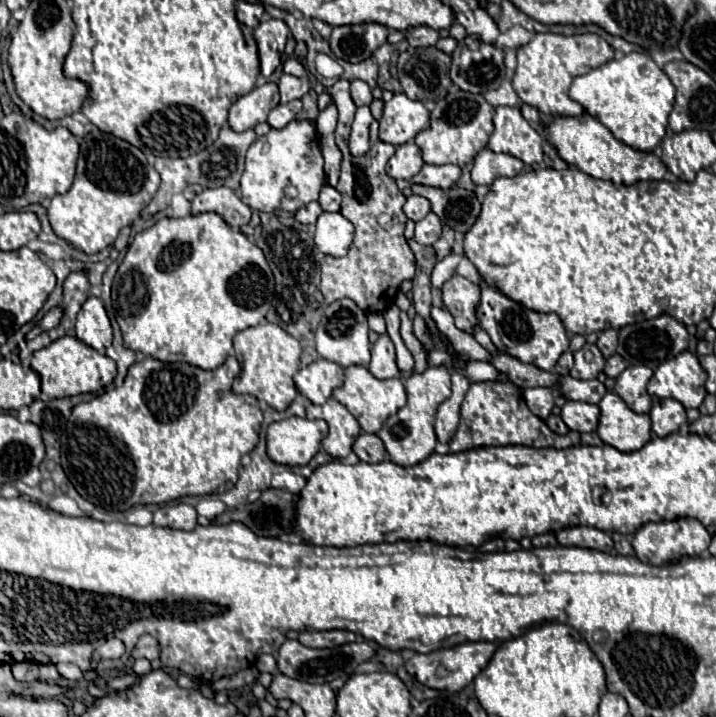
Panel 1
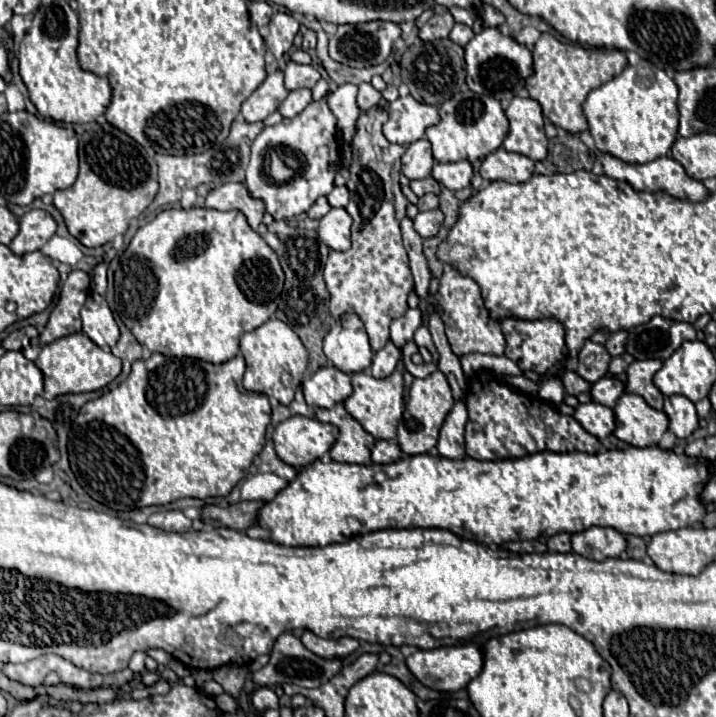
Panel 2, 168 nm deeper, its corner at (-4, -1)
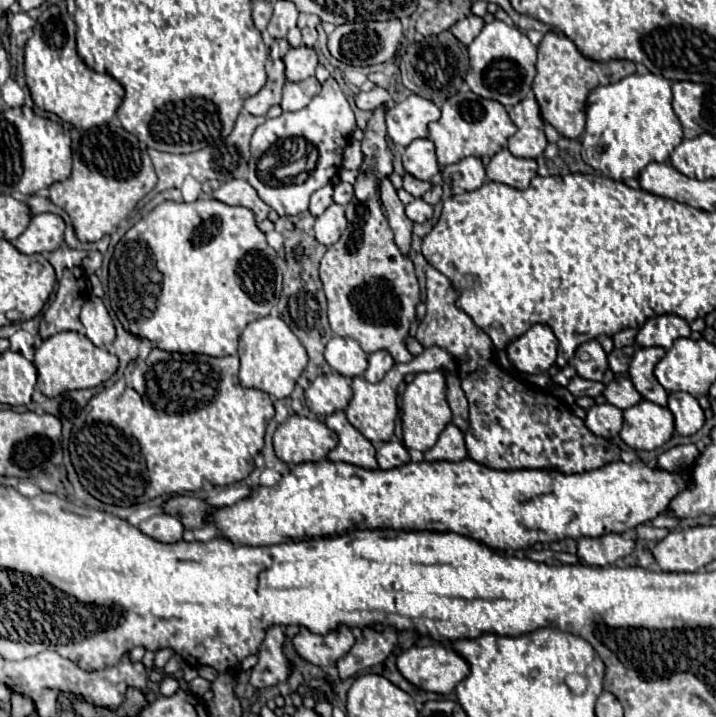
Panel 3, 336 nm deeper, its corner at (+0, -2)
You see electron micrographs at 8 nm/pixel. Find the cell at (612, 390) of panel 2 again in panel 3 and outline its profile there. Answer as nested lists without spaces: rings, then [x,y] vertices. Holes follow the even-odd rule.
[[[624,376],[614,378],[614,380],[606,386],[604,396],[606,396],[606,400],[608,400],[610,404],[614,404],[614,406],[620,408],[620,410],[632,408],[634,404],[640,404],[640,402],[642,402],[642,396],[640,396],[640,392],[634,388],[632,380],[630,380],[630,378],[624,378]]]

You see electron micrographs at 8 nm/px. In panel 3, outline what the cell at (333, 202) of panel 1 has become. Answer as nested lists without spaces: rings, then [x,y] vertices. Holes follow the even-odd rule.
[[[340,182],[340,184],[334,188],[334,202],[336,202],[336,204],[344,204],[344,206],[346,206],[352,196],[354,196],[354,188],[352,188],[352,184],[348,184],[348,182]]]

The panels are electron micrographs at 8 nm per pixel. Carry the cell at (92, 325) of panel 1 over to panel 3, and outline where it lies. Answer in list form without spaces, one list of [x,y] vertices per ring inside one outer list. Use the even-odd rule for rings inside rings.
[[[92,296],[86,300],[86,304],[82,306],[82,312],[80,312],[80,322],[84,324],[84,334],[96,346],[106,348],[114,342],[114,338],[116,338],[114,322],[100,298]]]

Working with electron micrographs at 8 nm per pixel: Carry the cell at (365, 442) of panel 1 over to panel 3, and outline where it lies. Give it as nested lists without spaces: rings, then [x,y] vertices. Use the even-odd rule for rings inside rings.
[[[390,440],[390,442],[384,442],[378,446],[376,460],[378,460],[380,468],[396,468],[396,466],[410,462],[410,452],[402,442]]]

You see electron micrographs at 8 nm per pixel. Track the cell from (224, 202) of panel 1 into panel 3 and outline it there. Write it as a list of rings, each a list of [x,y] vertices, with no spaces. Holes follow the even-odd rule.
[[[240,178],[222,184],[218,190],[212,192],[212,198],[220,200],[224,204],[230,204],[230,206],[250,208],[256,214],[256,222],[262,222],[270,212],[270,206],[260,200],[256,190],[246,180],[240,180]]]

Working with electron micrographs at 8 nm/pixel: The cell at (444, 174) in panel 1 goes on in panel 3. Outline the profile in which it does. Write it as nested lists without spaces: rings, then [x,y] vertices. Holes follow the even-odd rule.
[[[464,158],[462,162],[442,168],[442,178],[450,186],[478,190],[486,182],[486,166],[480,158]]]

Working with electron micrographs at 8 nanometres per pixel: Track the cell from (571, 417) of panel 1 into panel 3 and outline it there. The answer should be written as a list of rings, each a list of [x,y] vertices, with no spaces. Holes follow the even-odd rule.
[[[596,404],[586,414],[586,426],[602,438],[614,438],[622,428],[622,410],[612,404]]]

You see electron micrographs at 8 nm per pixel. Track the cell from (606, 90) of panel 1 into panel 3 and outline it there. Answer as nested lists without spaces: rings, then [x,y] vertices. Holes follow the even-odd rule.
[[[632,74],[616,84],[598,86],[588,96],[586,130],[582,134],[582,160],[598,174],[612,180],[634,180],[650,162],[668,162],[672,150],[682,142],[682,126],[672,110],[670,82],[656,74]]]

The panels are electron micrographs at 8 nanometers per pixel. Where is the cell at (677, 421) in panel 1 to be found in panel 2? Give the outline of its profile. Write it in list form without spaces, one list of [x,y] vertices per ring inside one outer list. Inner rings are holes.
[[[672,395],[664,399],[664,413],[668,415],[668,429],[684,439],[690,437],[692,431],[698,427],[698,415],[694,409],[694,403],[690,399],[686,399],[684,395]]]

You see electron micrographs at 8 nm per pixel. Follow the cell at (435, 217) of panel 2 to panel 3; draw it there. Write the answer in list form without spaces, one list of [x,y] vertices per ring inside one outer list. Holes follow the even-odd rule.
[[[414,198],[414,202],[406,206],[406,216],[412,222],[426,222],[428,218],[432,218],[432,206],[422,198]]]

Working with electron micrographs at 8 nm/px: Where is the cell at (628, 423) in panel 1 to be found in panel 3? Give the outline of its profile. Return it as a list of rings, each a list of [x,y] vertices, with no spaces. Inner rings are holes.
[[[644,400],[624,410],[620,438],[634,450],[656,450],[674,434],[674,416],[668,408]]]

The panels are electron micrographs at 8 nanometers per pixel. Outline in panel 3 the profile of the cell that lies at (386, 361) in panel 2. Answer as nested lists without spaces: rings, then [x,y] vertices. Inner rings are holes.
[[[380,350],[380,352],[372,352],[370,356],[368,356],[368,370],[364,372],[364,378],[368,380],[368,382],[378,382],[378,380],[382,380],[384,378],[384,374],[392,368],[392,364],[394,364],[394,360],[392,360],[392,356],[386,352],[386,350]]]

